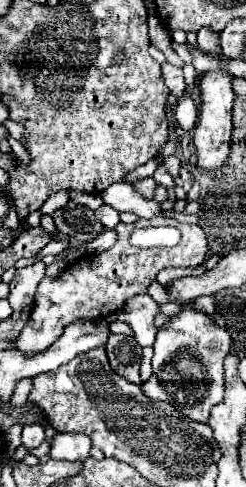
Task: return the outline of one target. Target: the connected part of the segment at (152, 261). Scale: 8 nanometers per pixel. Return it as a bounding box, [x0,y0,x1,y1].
[18,217,208,353]

